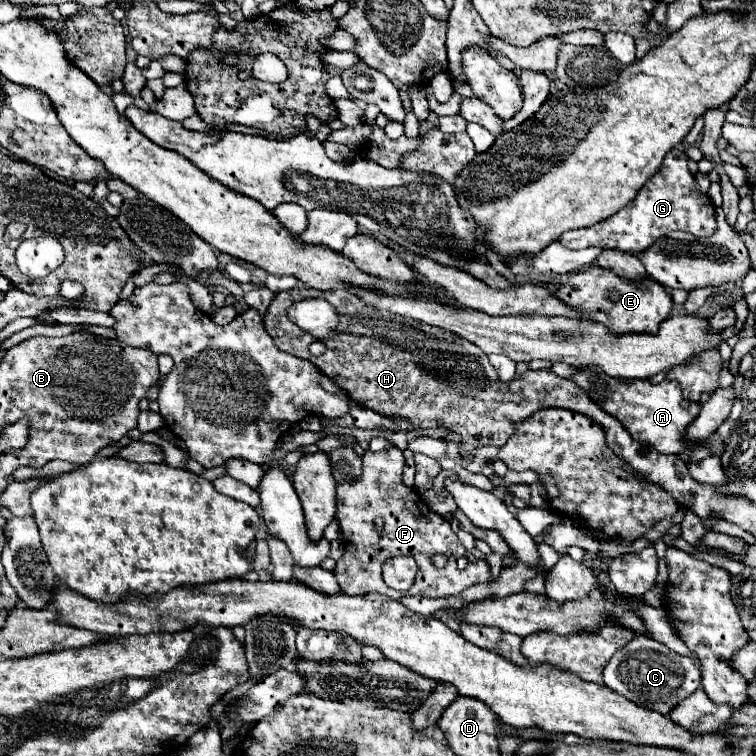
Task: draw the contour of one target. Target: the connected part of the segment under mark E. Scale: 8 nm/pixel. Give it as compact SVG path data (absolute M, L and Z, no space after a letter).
M592 266L588 270L582 270L574 274L562 288L556 292L560 300L564 300L568 306L578 308L584 312L584 318L590 318L594 322L602 322L612 332L626 334L626 332L650 332L656 334L662 320L670 316L672 310L672 296L666 292L666 288L646 276L644 280L624 280L616 276L610 268Z

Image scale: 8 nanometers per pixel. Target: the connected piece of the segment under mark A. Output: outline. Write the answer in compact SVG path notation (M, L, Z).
M576 368L572 382L576 382L588 396L600 404L608 414L622 422L632 438L652 444L660 454L682 454L688 446L682 442L686 426L698 416L700 404L694 404L694 412L682 406L682 388L672 380L662 380L652 384L650 380L620 380L608 376L600 368Z

